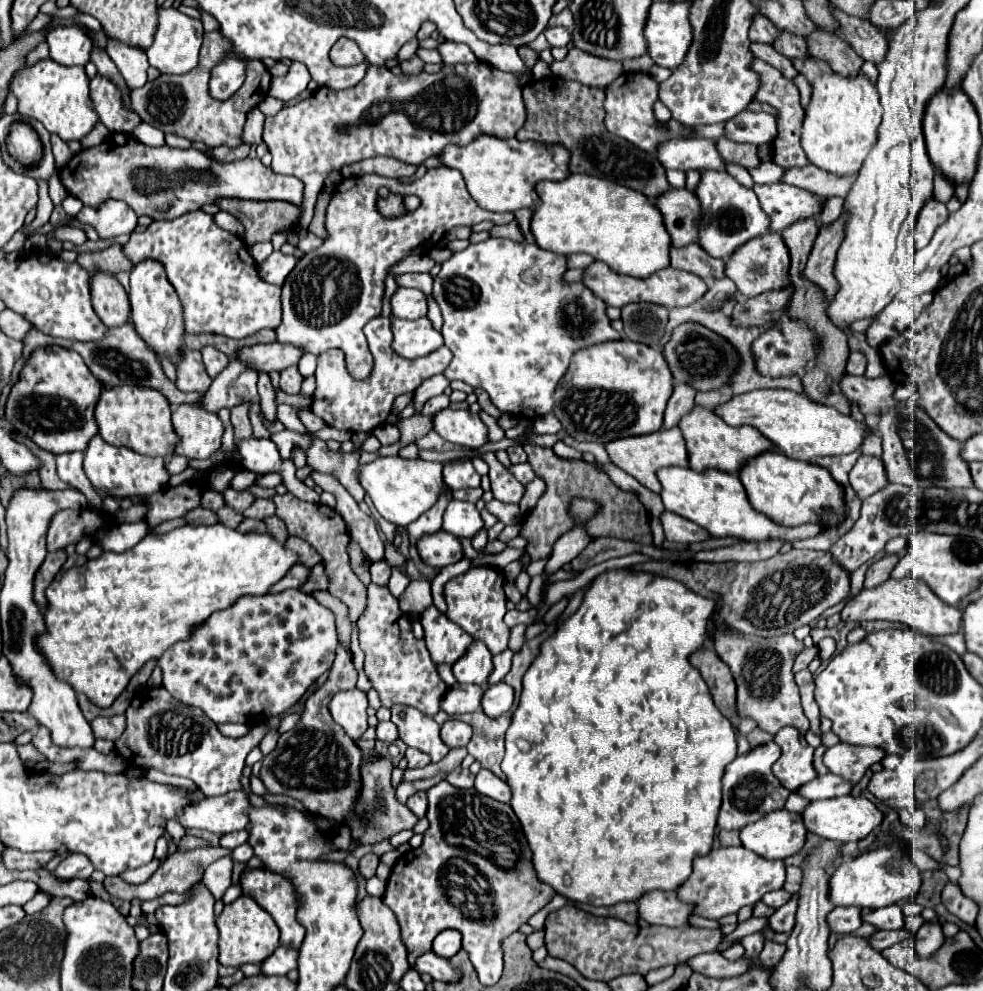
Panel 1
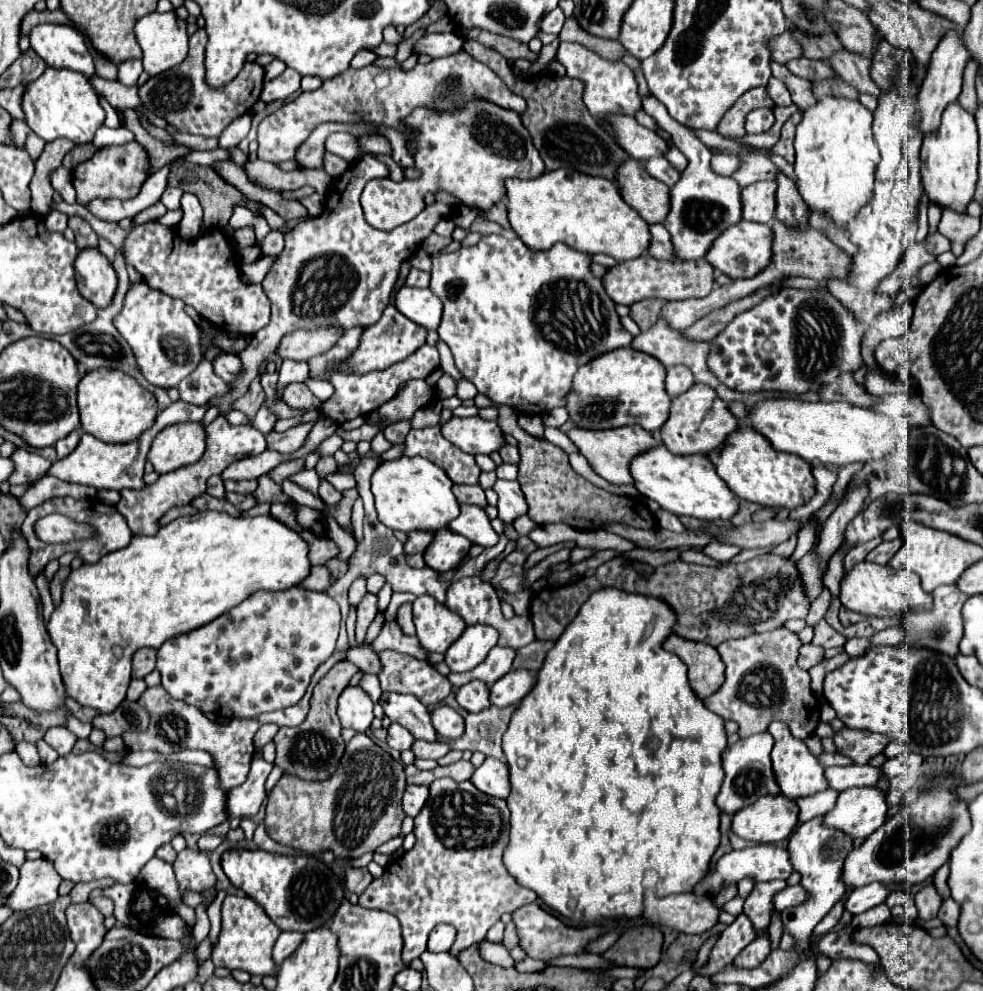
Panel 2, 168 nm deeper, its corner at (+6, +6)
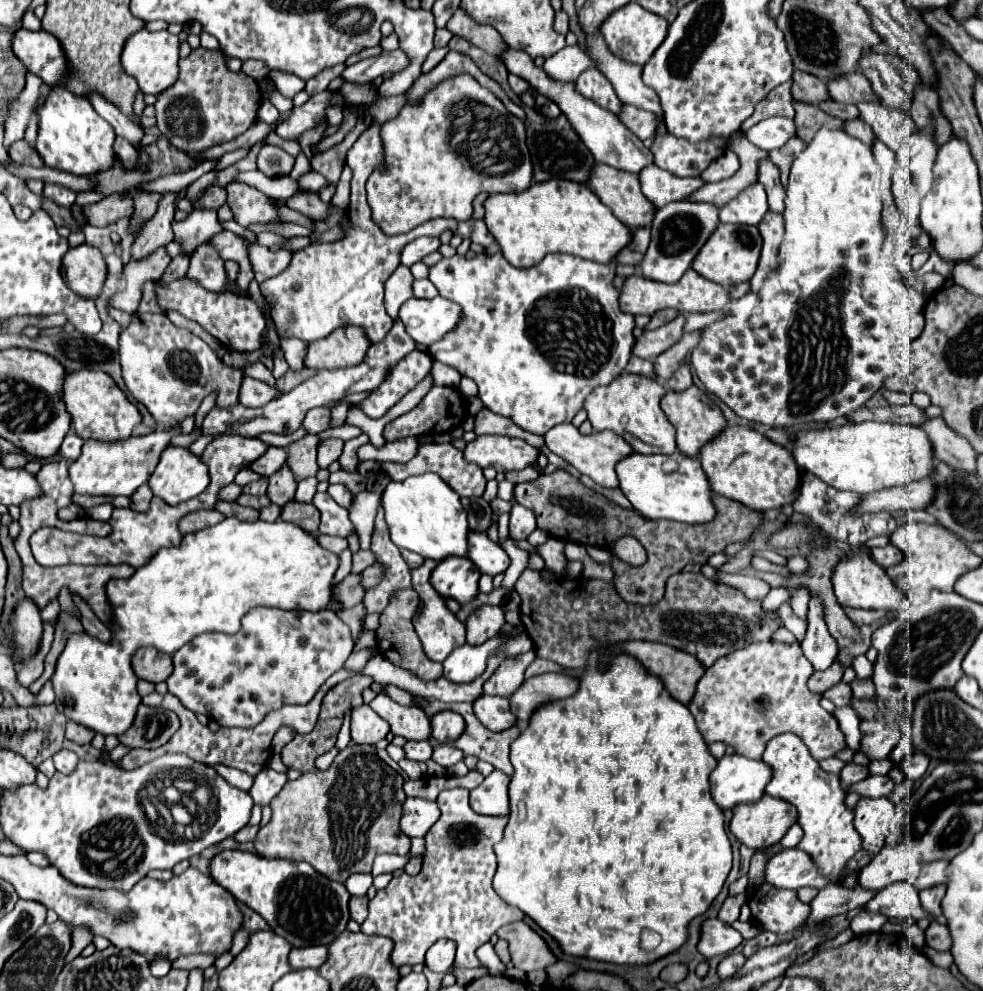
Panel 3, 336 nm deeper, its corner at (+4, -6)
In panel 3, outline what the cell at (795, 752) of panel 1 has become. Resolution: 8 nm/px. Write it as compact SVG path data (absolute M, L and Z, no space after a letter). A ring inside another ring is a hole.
M794 733L772 737L766 745L762 759L768 761L774 769L766 793L792 803L798 809L798 823L804 829L804 837L798 843L798 849L806 851L816 863L820 875L836 885L842 877L842 871L846 869L846 863L860 849L860 835L852 825L854 813L844 805L844 791L840 787L838 775L826 773L818 765L818 761L812 759L806 745Z

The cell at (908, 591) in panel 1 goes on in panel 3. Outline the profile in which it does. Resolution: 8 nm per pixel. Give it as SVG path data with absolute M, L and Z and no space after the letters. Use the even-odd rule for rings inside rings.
M854 549L852 555L848 555L832 575L834 593L838 597L838 603L842 607L852 609L884 609L884 611L900 611L900 601L906 599L904 589L900 589L892 579L886 575L886 571L874 563L872 557L868 557L862 549Z

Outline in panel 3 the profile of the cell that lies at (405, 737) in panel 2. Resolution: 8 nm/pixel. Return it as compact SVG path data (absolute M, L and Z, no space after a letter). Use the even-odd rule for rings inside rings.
M406 741L404 751L406 751L406 759L428 761L432 755L432 745L428 741Z

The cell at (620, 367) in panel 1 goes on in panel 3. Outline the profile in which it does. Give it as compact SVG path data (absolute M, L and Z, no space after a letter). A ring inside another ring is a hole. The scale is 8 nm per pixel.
M624 371L612 383L596 387L584 401L584 409L588 411L588 421L594 431L614 431L632 443L636 453L666 453L672 455L676 451L674 443L674 427L664 415L660 401L666 395L666 389L652 377L636 375Z

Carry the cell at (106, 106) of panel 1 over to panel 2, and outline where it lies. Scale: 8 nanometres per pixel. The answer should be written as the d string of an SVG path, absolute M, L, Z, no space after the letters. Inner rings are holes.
M100 97L100 105L104 107L104 111L106 111L106 121L104 121L104 125L106 127L120 127L120 117L118 117L118 111L116 109L112 109L110 107L110 103L104 99L104 97Z

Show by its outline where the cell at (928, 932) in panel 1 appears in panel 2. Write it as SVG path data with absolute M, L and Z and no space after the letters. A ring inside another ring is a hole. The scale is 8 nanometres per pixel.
M926 885L922 887L916 895L914 895L914 901L916 901L916 907L918 907L918 917L920 919L932 919L936 917L936 913L940 911L940 905L942 905L942 897L936 893L934 885Z

